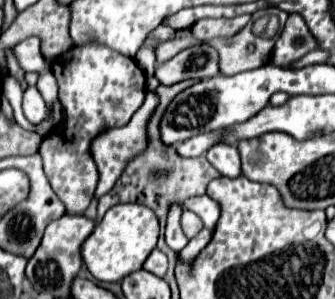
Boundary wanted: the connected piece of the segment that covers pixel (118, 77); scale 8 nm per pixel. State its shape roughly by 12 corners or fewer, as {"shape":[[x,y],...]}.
{"shape":[[96,41],[54,61],[66,117],[40,145],[66,213],[98,183],[88,143],[144,103],[146,75]]}

